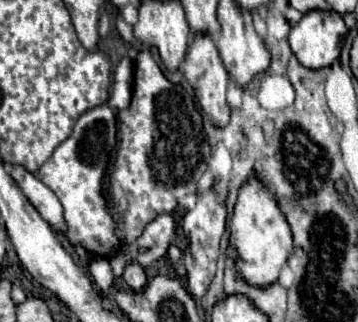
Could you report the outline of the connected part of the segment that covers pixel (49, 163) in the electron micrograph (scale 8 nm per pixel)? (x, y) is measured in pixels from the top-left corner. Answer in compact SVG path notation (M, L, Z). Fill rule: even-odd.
M103 103L89 109L77 119L71 137L53 151L53 155L41 165L37 173L39 181L43 181L63 205L63 219L67 227L63 235L67 237L67 241L73 247L85 247L85 251L101 259L111 259L121 245L119 237L115 235L117 221L111 215L111 207L103 191L103 181L109 167L113 165L117 141L119 137L115 109Z

